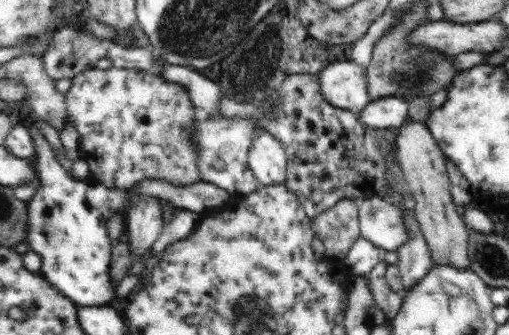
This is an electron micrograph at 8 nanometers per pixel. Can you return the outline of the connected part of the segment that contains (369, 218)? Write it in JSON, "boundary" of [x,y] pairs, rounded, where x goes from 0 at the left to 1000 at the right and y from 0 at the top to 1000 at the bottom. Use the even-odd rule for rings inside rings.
{"boundary":[[[739,585],[703,600],[707,707],[750,749],[778,749],[802,722],[794,636],[762,594]]]}

